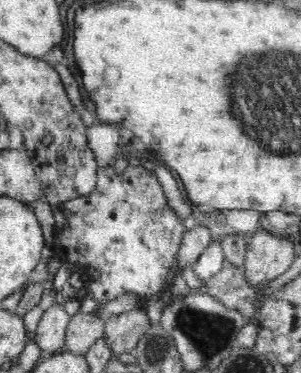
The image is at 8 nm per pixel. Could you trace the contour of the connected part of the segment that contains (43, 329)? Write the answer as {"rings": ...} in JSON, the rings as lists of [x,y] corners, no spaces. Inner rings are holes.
{"rings":[[[62,300],[54,303],[43,312],[34,337],[34,341],[40,347],[43,355],[50,356],[57,349],[66,345],[64,335],[66,327],[70,323],[70,317],[62,306]]]}

